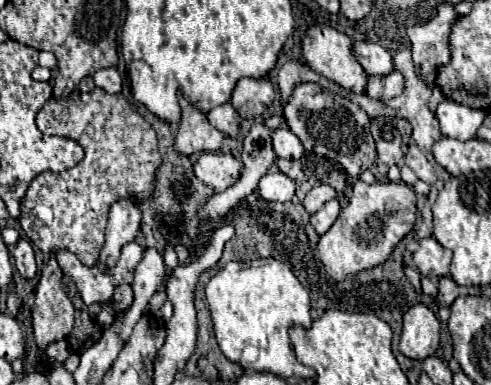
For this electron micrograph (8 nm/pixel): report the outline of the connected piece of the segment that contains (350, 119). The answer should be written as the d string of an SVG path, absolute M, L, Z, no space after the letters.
M302 82L282 106L282 116L286 126L300 138L306 152L338 162L352 178L358 178L364 170L372 168L376 160L376 146L370 134L370 118L348 98L324 90L320 84Z

